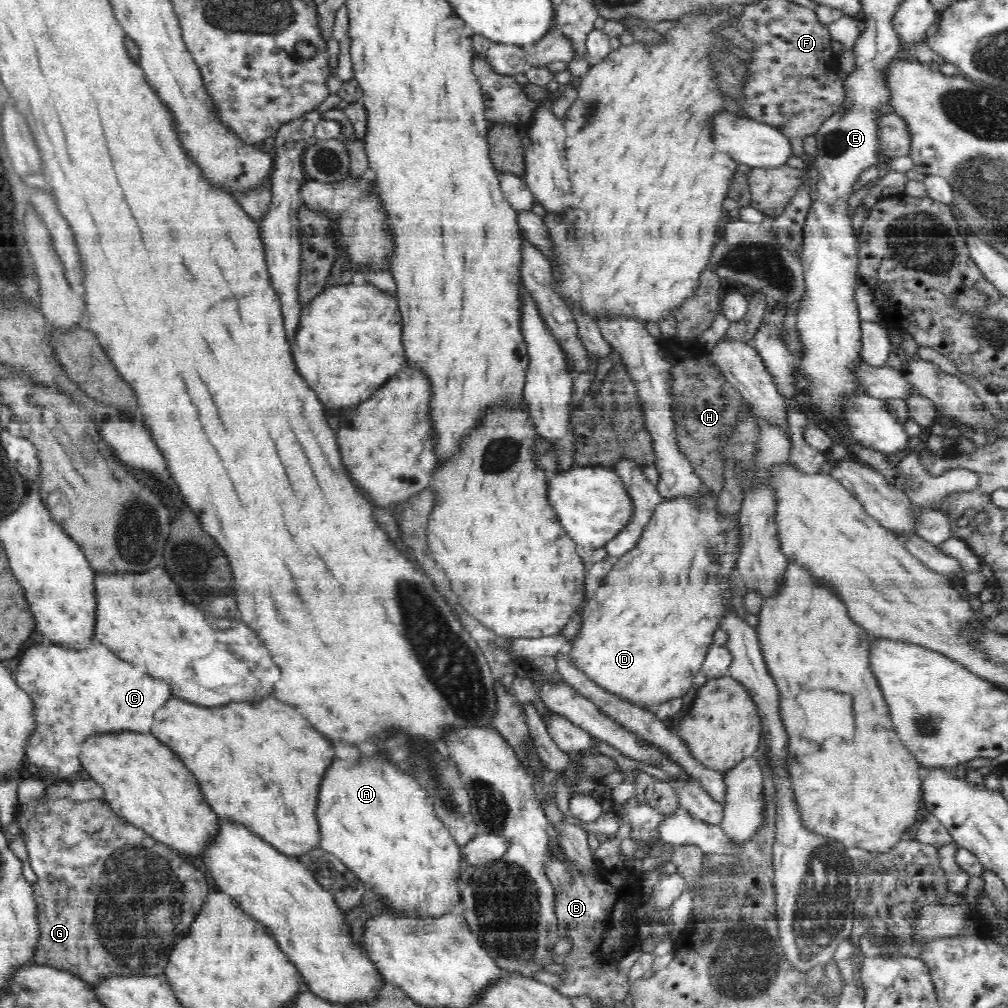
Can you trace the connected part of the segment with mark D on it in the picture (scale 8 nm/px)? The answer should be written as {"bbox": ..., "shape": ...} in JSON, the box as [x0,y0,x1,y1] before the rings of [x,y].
{"bbox":[568,494,741,707],"shape":[[[706,494],[704,506],[698,506],[698,508],[692,504],[690,498],[682,498],[680,495],[660,501],[655,508],[654,514],[649,518],[648,524],[643,528],[642,536],[638,540],[636,547],[614,560],[615,565],[612,570],[601,582],[594,597],[588,600],[584,608],[584,622],[582,623],[580,634],[577,636],[576,642],[572,643],[571,648],[568,650],[568,655],[574,661],[574,665],[598,686],[608,689],[608,691],[622,700],[626,700],[637,707],[657,707],[662,702],[684,696],[692,688],[694,677],[701,671],[706,653],[713,646],[713,632],[721,626],[722,616],[724,616],[726,606],[728,606],[728,602],[732,598],[730,590],[726,588],[726,582],[728,582],[732,570],[736,568],[736,562],[738,562],[741,555],[741,545],[740,530],[736,530],[734,522],[732,522],[732,530],[730,530],[730,518],[720,514],[712,494]]]}

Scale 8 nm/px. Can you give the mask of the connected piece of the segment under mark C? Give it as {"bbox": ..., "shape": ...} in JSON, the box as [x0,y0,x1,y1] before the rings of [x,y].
{"bbox":[16,638,172,782],"shape":[[[94,638],[88,641],[87,647],[83,649],[74,649],[71,646],[55,645],[44,646],[40,644],[38,648],[26,650],[21,654],[20,664],[16,668],[16,679],[18,686],[30,695],[31,702],[33,703],[32,718],[35,720],[35,728],[32,729],[31,735],[27,738],[26,758],[27,761],[36,765],[40,770],[44,770],[47,775],[52,775],[52,779],[66,780],[67,782],[76,782],[77,780],[86,778],[86,772],[83,772],[82,764],[78,762],[80,758],[80,742],[93,733],[117,733],[119,730],[133,730],[134,732],[150,733],[154,722],[154,713],[172,696],[170,694],[170,686],[164,684],[162,680],[152,678],[146,668],[134,668],[131,661],[120,660],[117,653],[113,649],[108,648],[105,644],[100,644],[98,639]]]}

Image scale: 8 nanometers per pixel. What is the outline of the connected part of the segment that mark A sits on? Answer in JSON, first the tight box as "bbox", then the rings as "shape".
{"bbox":[316,756,462,917],"shape":[[[370,756],[346,760],[334,758],[319,789],[316,812],[319,847],[340,859],[367,890],[386,900],[390,908],[430,917],[456,912],[461,902],[459,868],[462,856],[454,837],[443,824],[443,815],[440,814],[438,820],[434,808],[439,810],[422,786],[410,774],[402,774],[392,764]]]}

